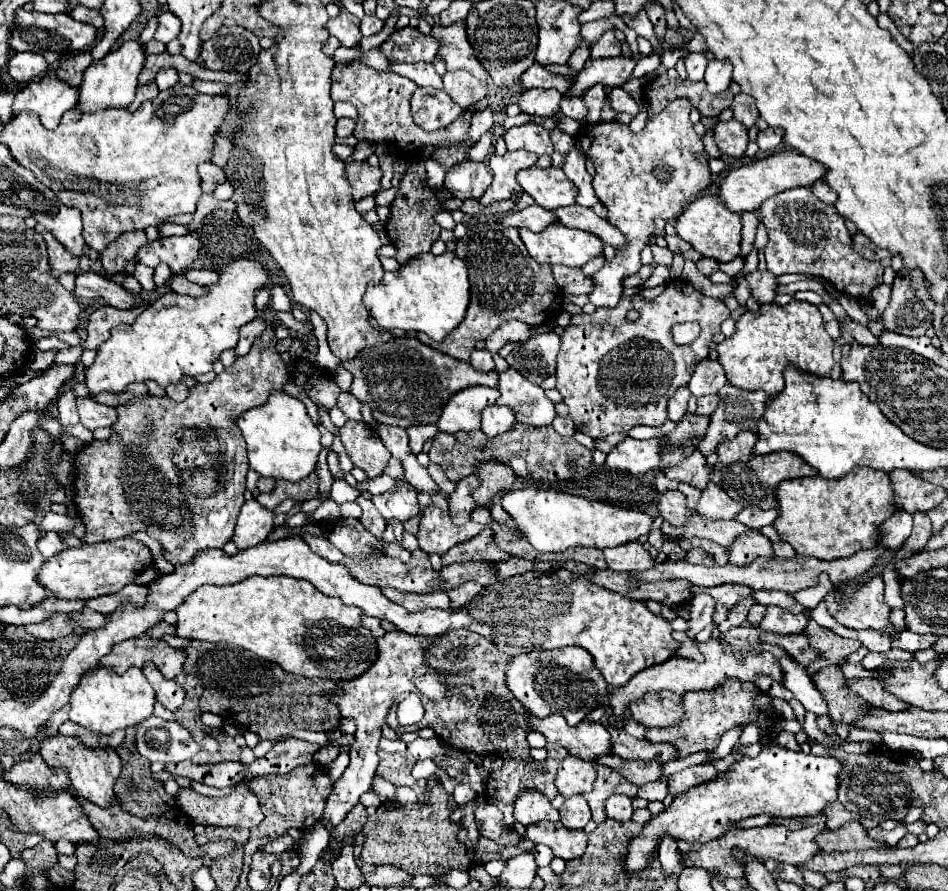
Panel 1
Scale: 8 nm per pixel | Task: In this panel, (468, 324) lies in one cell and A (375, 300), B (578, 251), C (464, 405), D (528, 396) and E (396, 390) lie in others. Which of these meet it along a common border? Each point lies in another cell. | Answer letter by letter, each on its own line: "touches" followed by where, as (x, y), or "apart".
A: touches (467, 304)
B: touches (529, 252)
C: apart
D: apart
E: touches (441, 351)

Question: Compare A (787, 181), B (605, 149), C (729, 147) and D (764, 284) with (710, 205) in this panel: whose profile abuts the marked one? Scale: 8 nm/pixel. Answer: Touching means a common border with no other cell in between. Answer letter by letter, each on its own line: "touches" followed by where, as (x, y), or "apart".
A: touches (727, 207)
B: touches (685, 207)
C: apart
D: apart

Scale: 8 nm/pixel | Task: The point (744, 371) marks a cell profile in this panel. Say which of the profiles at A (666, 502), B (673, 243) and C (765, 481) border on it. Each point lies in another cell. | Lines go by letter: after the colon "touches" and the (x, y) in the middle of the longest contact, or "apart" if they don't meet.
A: apart
B: apart
C: apart

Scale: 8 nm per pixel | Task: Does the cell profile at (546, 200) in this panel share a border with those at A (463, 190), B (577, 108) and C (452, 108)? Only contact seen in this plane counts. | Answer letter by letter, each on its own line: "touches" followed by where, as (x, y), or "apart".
A: apart
B: apart
C: apart

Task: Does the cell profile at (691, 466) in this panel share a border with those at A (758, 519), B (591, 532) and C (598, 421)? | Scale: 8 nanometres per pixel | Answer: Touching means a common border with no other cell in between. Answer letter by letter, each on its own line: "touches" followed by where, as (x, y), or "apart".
A: apart
B: apart
C: apart

